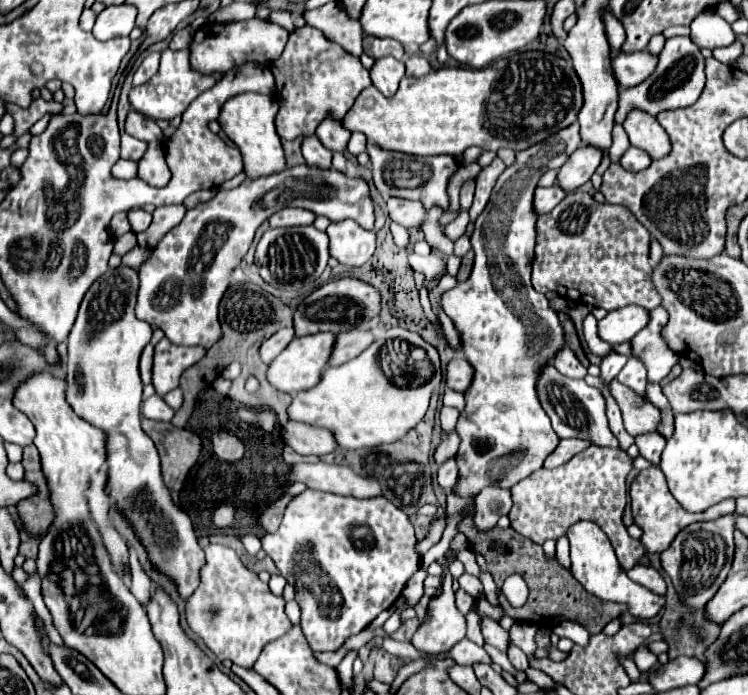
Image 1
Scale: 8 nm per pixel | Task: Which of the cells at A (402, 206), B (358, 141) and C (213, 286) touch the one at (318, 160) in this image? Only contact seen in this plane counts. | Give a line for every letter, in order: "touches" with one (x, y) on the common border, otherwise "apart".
A: apart
B: apart
C: touches (317, 168)

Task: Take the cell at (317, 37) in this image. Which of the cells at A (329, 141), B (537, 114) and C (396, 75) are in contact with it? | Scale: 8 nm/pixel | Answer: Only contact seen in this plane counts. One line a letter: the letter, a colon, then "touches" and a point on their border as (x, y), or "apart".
A: touches (325, 119)
B: touches (355, 101)
C: touches (370, 77)

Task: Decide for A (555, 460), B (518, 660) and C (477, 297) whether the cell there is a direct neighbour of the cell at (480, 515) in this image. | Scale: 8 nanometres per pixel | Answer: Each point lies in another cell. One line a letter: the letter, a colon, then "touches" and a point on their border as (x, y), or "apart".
A: apart
B: apart
C: touches (492, 486)

